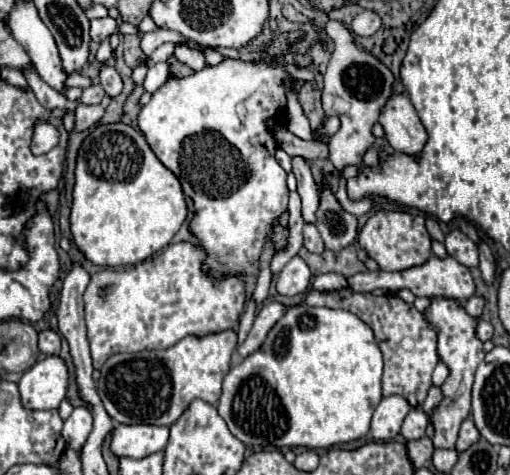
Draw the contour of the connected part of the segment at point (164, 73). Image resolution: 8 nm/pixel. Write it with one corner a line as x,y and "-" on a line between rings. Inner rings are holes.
157,62
155,66
149,68
147,78
143,82
143,88
145,88
145,92
155,92
167,80
169,80
169,64
167,62

